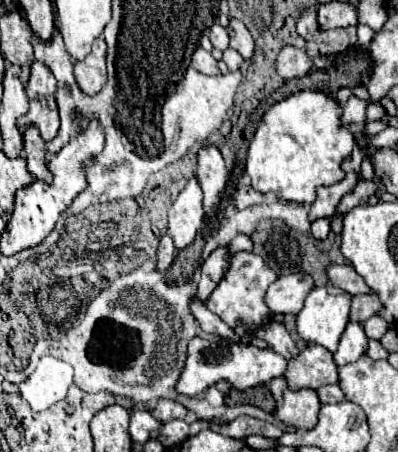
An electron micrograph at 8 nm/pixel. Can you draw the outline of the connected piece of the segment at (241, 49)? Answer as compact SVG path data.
M231 18L229 20L229 26L227 26L227 32L231 36L231 48L237 50L245 60L253 56L253 38L249 34L249 30L245 28L243 22L239 22L237 18Z

